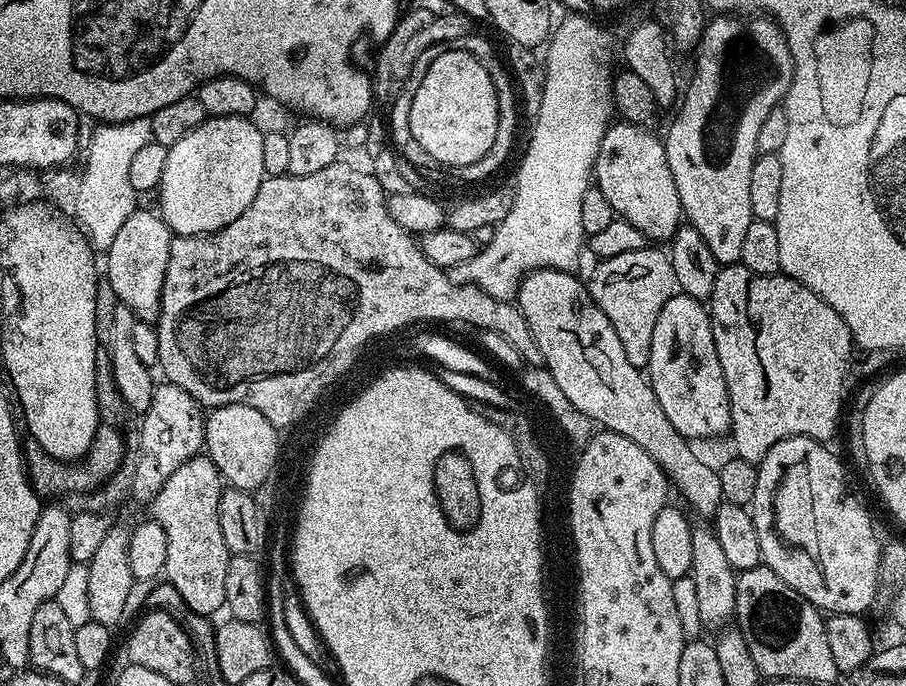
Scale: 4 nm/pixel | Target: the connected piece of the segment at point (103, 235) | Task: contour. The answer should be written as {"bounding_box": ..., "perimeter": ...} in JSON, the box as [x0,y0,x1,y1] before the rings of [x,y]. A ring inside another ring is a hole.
{"bounding_box":[74,117,153,250],"perimeter":[[[149,117],[134,118],[121,124],[101,123],[100,128],[92,136],[92,141],[88,144],[88,157],[84,160],[84,170],[79,173],[82,186],[79,187],[78,204],[74,211],[74,220],[88,237],[93,249],[107,250],[110,242],[114,242],[114,234],[118,234],[118,229],[130,218],[130,214],[137,211],[138,194],[134,186],[130,186],[130,158],[142,150],[142,146],[153,143],[152,121]]]}

